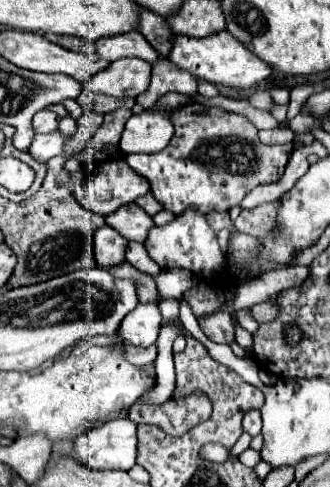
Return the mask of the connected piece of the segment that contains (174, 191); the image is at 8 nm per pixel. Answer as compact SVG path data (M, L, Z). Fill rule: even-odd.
M197 102L185 104L173 110L173 128L175 134L167 148L155 154L127 154L125 162L141 176L145 176L151 184L151 192L157 202L175 216L183 214L185 210L193 208L199 214L209 212L227 212L237 206L255 186L259 184L273 184L279 182L285 166L293 154L293 144L261 144L257 136L257 128L241 114L225 112L223 108L207 108Z

